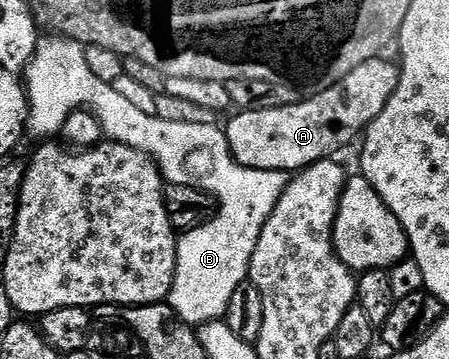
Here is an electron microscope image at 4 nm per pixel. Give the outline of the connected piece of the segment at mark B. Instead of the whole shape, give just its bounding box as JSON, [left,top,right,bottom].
[24,36,291,328]

